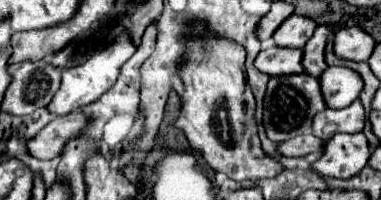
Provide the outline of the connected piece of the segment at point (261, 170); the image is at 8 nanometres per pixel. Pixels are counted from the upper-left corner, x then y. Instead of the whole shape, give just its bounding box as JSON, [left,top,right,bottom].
[176,39,284,181]

